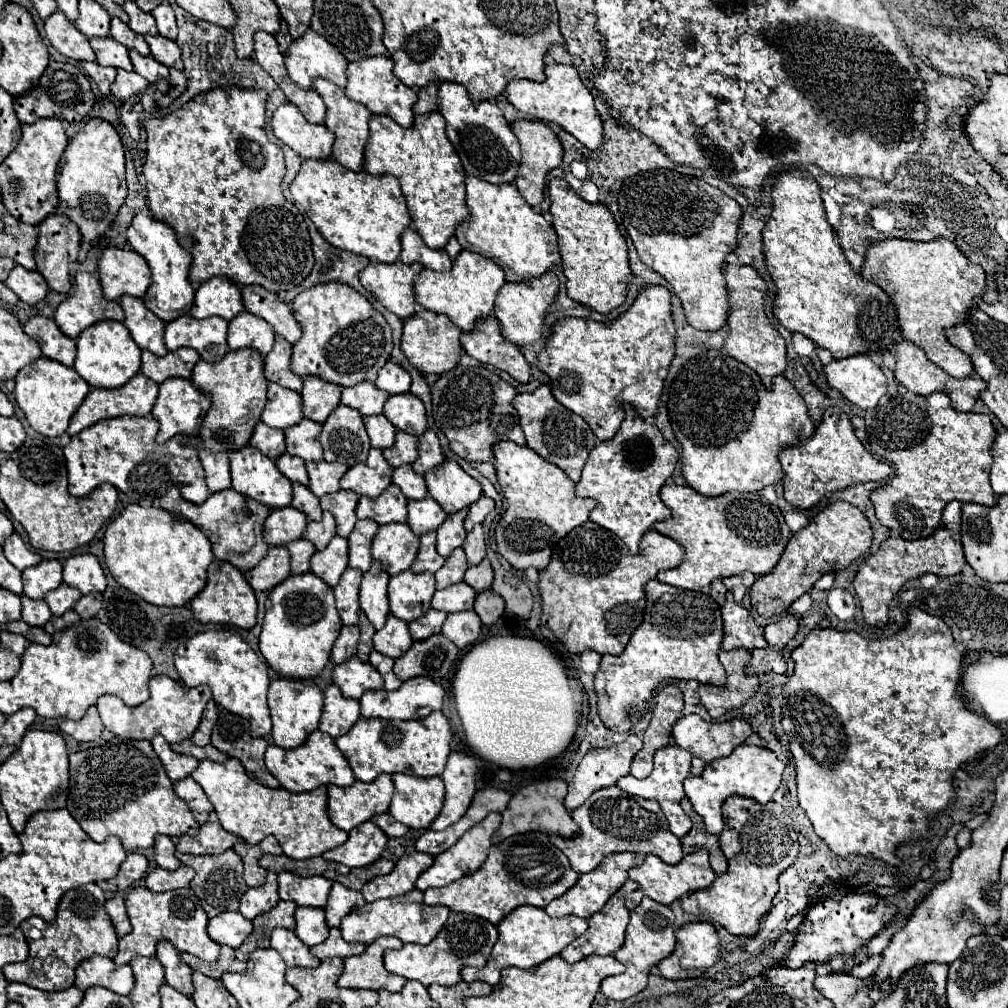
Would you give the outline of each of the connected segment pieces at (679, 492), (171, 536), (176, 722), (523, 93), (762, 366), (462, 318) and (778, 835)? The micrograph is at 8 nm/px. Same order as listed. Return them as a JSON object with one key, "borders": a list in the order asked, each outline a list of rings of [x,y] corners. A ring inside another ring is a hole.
{"borders":[[[[667,483],[661,487],[659,497],[671,509],[671,517],[653,523],[653,529],[683,545],[685,559],[675,569],[661,571],[657,579],[679,589],[707,593],[713,579],[741,575],[745,571],[767,575],[777,565],[789,537],[793,535],[779,507],[765,501],[759,493],[729,491],[719,497],[705,497],[687,485],[679,487]]],[[[127,505],[107,527],[103,545],[105,565],[113,579],[151,605],[183,607],[207,585],[207,567],[213,561],[211,543],[195,525],[159,507]]],[[[167,675],[151,677],[149,691],[151,691],[149,701],[145,701],[137,707],[125,705],[115,695],[103,695],[97,701],[97,709],[99,709],[103,725],[111,733],[115,733],[117,737],[123,737],[123,739],[151,739],[155,735],[163,735],[167,743],[179,743],[183,739],[189,739],[195,733],[195,729],[199,727],[199,721],[201,721],[201,713],[211,699],[211,689],[207,685],[187,687],[179,681],[173,681]]],[[[551,63],[545,65],[545,79],[543,81],[529,81],[529,79],[513,79],[505,87],[507,101],[519,109],[521,113],[555,123],[571,133],[577,141],[581,141],[587,149],[597,149],[603,141],[603,121],[593,105],[593,97],[589,89],[581,83],[581,77],[575,67]]],[[[727,263],[723,265],[723,277],[727,283],[727,295],[729,295],[729,313],[727,313],[729,337],[723,341],[723,349],[733,359],[751,367],[761,377],[761,383],[765,387],[771,387],[771,379],[775,375],[781,375],[783,369],[787,367],[787,355],[785,355],[787,345],[765,315],[763,303],[765,303],[767,285],[759,277],[759,273],[751,269],[749,265]]],[[[463,249],[449,271],[437,273],[433,269],[423,269],[413,283],[415,301],[433,313],[447,315],[461,331],[471,331],[477,317],[489,317],[493,313],[493,301],[499,289],[505,285],[505,273],[495,265],[495,261]]],[[[741,795],[727,797],[723,803],[723,821],[725,829],[719,835],[719,843],[729,861],[729,869],[717,875],[711,887],[683,895],[681,907],[697,919],[723,925],[731,935],[755,935],[759,919],[771,909],[771,901],[779,889],[777,877],[799,855],[797,833],[791,815],[779,803],[759,803]]]]}

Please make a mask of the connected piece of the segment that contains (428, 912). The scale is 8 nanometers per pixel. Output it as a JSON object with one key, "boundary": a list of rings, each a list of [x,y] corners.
{"boundary":[[[413,889],[411,893],[405,893],[395,899],[379,899],[373,903],[365,903],[361,909],[355,909],[341,921],[341,935],[345,941],[359,941],[359,943],[373,943],[375,939],[383,935],[391,935],[401,939],[403,943],[419,943],[427,945],[435,939],[439,929],[445,925],[451,909],[443,905],[425,905],[423,903],[423,893],[419,889]]]}

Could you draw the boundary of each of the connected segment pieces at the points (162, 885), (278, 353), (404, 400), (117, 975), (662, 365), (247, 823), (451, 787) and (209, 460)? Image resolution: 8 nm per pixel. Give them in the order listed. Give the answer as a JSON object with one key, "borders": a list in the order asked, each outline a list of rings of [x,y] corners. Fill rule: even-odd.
{"borders":[[[[181,865],[177,871],[163,871],[159,867],[155,867],[147,877],[145,877],[145,885],[151,891],[163,893],[163,891],[171,891],[171,889],[179,889],[179,887],[189,887],[191,879],[195,877],[193,869],[187,869],[185,865]]],[[[275,337],[271,353],[265,357],[265,379],[279,383],[281,387],[299,391],[303,387],[303,381],[289,371],[289,361],[291,361],[291,343],[283,341],[281,337]]],[[[413,393],[391,395],[385,403],[383,415],[395,425],[395,429],[421,437],[427,429],[425,407]]],[[[99,955],[89,957],[87,961],[79,963],[75,969],[75,975],[77,975],[75,987],[81,991],[85,991],[93,985],[99,985],[117,995],[129,995],[129,991],[135,985],[129,965],[117,967],[111,959],[105,959]]],[[[647,283],[639,289],[633,305],[619,315],[615,321],[593,321],[593,319],[579,319],[579,317],[563,317],[553,323],[551,337],[547,339],[543,351],[537,355],[537,367],[551,379],[551,393],[553,397],[579,417],[583,417],[595,437],[601,441],[611,439],[623,417],[623,401],[629,401],[637,413],[651,421],[657,413],[659,393],[663,389],[663,377],[671,365],[671,357],[675,355],[675,325],[671,319],[671,295],[665,287]]],[[[227,759],[225,763],[201,761],[191,777],[201,785],[201,789],[213,803],[223,829],[251,845],[257,845],[267,835],[273,835],[287,857],[309,859],[347,841],[347,833],[337,829],[329,821],[327,787],[317,787],[307,793],[291,793],[283,787],[269,789],[247,777],[239,759]]],[[[453,751],[447,759],[445,771],[443,771],[443,783],[445,783],[445,805],[439,813],[439,817],[433,821],[431,829],[441,831],[453,823],[457,823],[465,811],[471,805],[471,799],[477,791],[475,787],[477,779],[477,761],[469,753]]],[[[199,447],[199,459],[205,469],[207,487],[211,493],[231,489],[231,473],[229,473],[229,457],[221,453],[209,453],[205,447]]]]}

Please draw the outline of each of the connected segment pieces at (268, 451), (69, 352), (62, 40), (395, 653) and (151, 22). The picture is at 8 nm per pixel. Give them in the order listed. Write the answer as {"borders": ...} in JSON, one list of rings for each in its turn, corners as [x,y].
{"borders":[[[[261,421],[255,427],[249,445],[253,445],[255,449],[259,449],[269,459],[277,459],[279,455],[285,453],[285,437],[283,437],[283,431],[271,429],[271,427],[263,425]]],[[[35,315],[23,325],[23,331],[39,343],[43,357],[59,361],[67,367],[73,365],[75,349],[77,349],[75,341],[69,339],[67,335],[63,335],[53,319],[43,317],[43,315]]],[[[53,13],[45,21],[45,33],[51,45],[65,57],[75,61],[95,61],[95,53],[89,45],[89,39],[83,37],[63,13]]],[[[389,615],[383,629],[379,629],[373,637],[375,651],[387,655],[387,657],[401,657],[409,647],[413,645],[413,639],[409,635],[409,627],[405,621]]],[[[127,1],[123,5],[125,13],[129,15],[129,27],[131,31],[139,33],[139,35],[157,35],[157,27],[155,27],[155,19],[149,13],[143,13],[137,9],[135,3]]]]}

